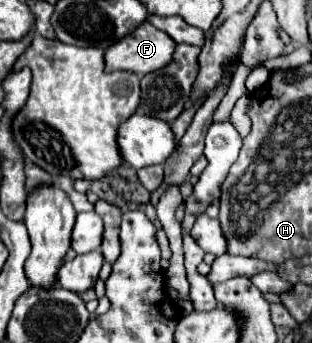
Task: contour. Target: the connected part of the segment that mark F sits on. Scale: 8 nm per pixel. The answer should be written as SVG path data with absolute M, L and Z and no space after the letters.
M142 22L134 32L112 44L106 54L106 72L126 70L138 76L154 72L172 60L174 40L166 32L154 28L150 22Z

